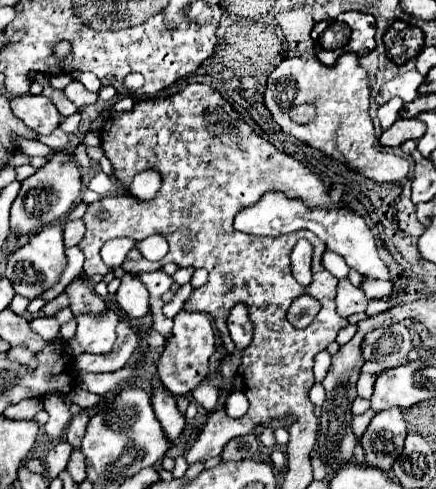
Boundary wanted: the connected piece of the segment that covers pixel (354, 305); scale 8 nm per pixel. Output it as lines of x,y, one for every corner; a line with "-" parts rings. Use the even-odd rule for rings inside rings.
346,278
340,280
338,284
338,296
336,296
336,306
340,310
340,314
344,314
346,318
350,314
356,314
356,312
366,312
366,306
368,306
368,298
366,294
352,286

